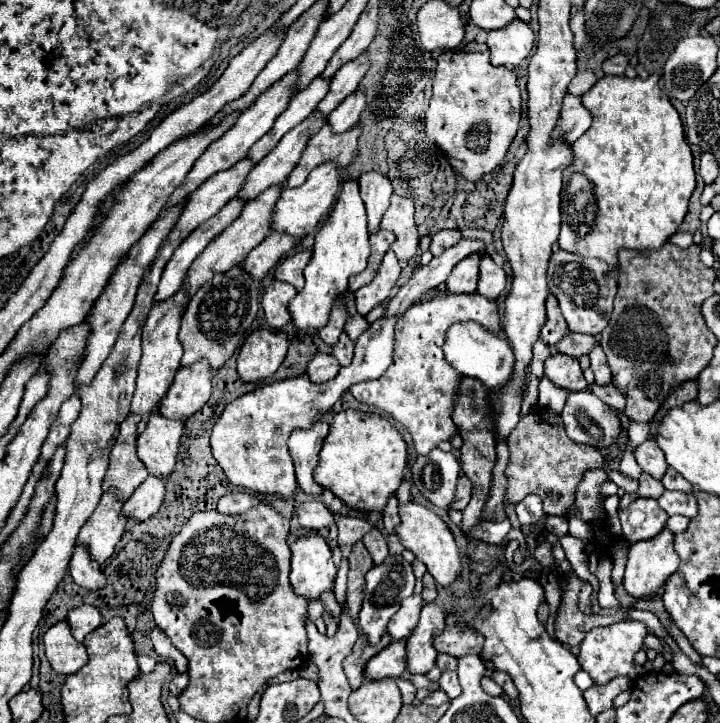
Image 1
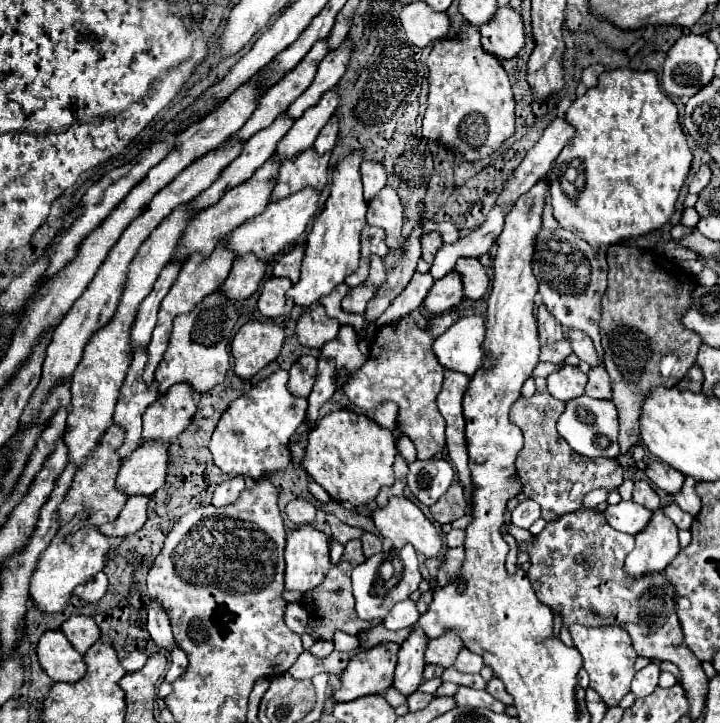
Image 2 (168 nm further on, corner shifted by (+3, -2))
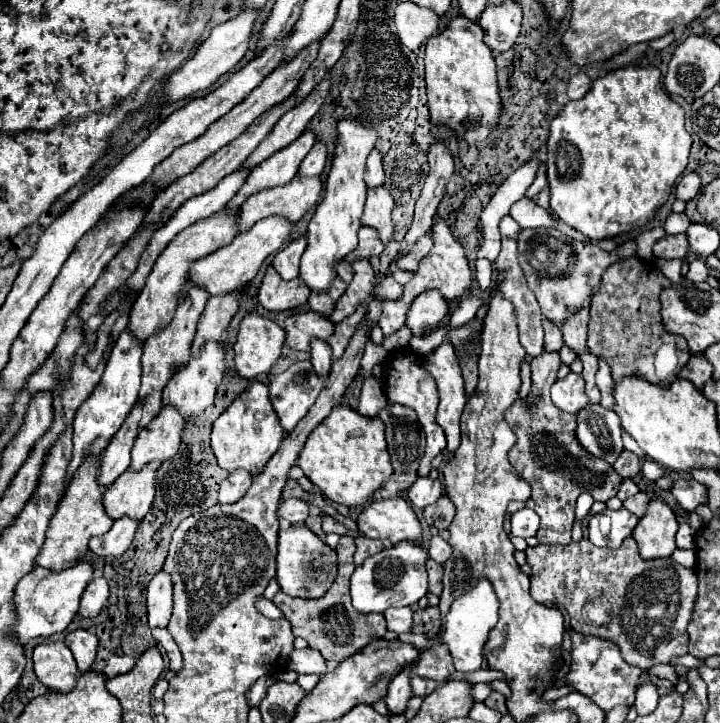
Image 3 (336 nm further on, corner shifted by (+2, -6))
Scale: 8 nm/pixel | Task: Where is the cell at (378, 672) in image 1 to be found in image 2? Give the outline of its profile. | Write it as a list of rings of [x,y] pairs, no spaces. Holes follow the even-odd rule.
[[[383,642],[373,650],[357,654],[341,674],[343,686],[333,694],[337,702],[349,702],[365,694],[383,694],[393,684],[399,644]]]

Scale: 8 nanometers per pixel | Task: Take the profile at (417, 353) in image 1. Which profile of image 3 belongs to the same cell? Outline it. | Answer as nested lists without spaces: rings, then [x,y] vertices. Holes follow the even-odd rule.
[[[404,352],[404,356],[396,358],[394,354],[390,354],[390,358],[384,362],[386,364],[386,378],[384,378],[384,392],[386,392],[386,398],[388,402],[394,402],[394,404],[402,404],[402,406],[408,406],[412,408],[416,414],[418,414],[418,420],[426,432],[426,454],[420,462],[420,468],[418,468],[418,476],[428,476],[430,474],[430,464],[432,460],[442,454],[446,450],[446,436],[444,436],[444,430],[436,424],[436,406],[438,406],[438,392],[436,392],[436,386],[434,386],[434,380],[430,378],[430,374],[426,374],[426,370],[422,370],[422,364],[420,364],[420,358],[412,352]]]

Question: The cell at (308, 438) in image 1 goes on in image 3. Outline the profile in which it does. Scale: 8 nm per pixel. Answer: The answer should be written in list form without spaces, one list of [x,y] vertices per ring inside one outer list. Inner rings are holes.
[[[312,338],[310,342],[310,362],[316,370],[318,376],[326,376],[330,366],[332,366],[332,350],[330,350],[330,344],[324,342],[324,340],[318,340],[318,338]]]

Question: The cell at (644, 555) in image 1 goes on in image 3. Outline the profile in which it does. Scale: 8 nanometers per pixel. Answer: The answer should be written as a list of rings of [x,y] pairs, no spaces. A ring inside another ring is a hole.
[[[650,498],[646,514],[640,518],[632,536],[638,542],[642,558],[666,558],[676,550],[674,536],[678,520],[662,498]]]

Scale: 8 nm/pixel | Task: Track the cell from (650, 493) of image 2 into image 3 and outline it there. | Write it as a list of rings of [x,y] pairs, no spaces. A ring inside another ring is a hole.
[[[638,492],[636,496],[630,496],[628,500],[624,500],[624,504],[622,504],[622,508],[626,508],[626,510],[630,510],[634,516],[638,516],[638,518],[642,518],[642,514],[646,512],[646,504],[648,504],[648,494],[644,494],[644,492]]]

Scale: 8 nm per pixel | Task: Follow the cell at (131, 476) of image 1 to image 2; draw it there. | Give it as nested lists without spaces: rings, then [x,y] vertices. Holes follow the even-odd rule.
[[[113,424],[105,438],[101,440],[101,448],[97,448],[97,454],[93,456],[93,462],[89,462],[89,466],[85,466],[85,470],[77,470],[75,472],[75,478],[73,478],[73,484],[71,484],[71,490],[67,492],[65,496],[65,502],[59,506],[59,516],[61,516],[61,524],[69,522],[77,512],[81,510],[89,510],[89,522],[95,524],[95,526],[101,526],[101,524],[107,524],[107,522],[113,522],[121,508],[125,506],[127,502],[127,494],[117,490],[115,486],[115,480],[117,480],[117,472],[121,468],[121,458],[117,454],[117,448],[123,444],[125,440],[125,428],[123,426],[117,426]]]

